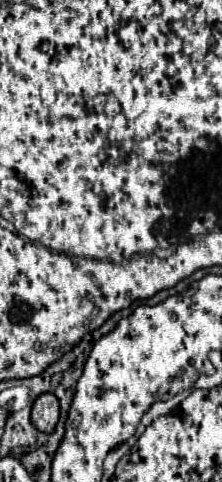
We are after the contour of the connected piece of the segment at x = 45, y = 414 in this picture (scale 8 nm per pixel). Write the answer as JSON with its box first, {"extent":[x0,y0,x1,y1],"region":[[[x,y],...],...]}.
{"extent":[32,393,60,433],"region":[[[42,393],[40,397],[36,397],[32,405],[32,423],[40,431],[44,433],[54,431],[58,415],[60,415],[60,407],[58,407],[58,399],[54,393]]]}

